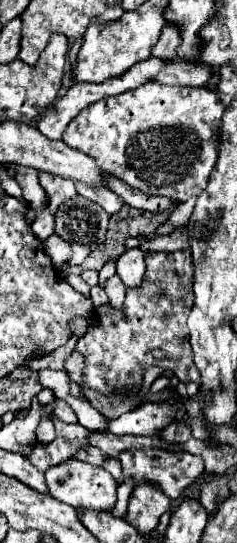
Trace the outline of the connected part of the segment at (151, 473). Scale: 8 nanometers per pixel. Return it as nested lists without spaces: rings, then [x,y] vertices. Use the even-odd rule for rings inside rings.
[[[131,448],[131,450],[123,450],[119,454],[119,460],[123,464],[123,480],[127,476],[133,476],[135,484],[139,484],[143,480],[149,480],[149,482],[157,484],[173,500],[179,498],[181,492],[187,486],[197,482],[203,476],[203,470],[205,470],[203,458],[195,456],[195,454],[189,454],[189,452],[169,454],[169,452],[163,452],[163,450],[137,450],[137,448]]]

